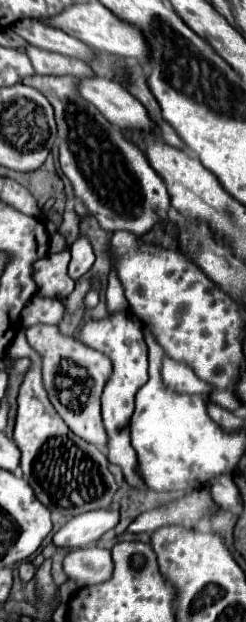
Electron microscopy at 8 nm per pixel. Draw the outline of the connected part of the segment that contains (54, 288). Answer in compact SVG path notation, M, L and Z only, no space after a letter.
M68 247L56 255L48 255L36 261L34 269L34 281L38 285L36 295L56 295L56 299L66 299L72 293L74 283L66 271L70 259L70 247Z

